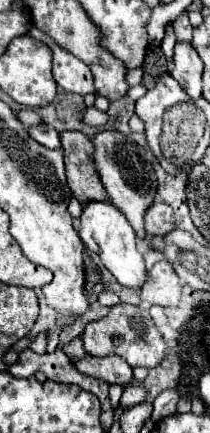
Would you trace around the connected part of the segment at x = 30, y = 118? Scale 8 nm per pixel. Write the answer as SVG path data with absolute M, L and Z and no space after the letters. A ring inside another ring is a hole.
M22 109L20 111L20 121L25 128L30 126L37 125L42 122L41 117L31 109Z

